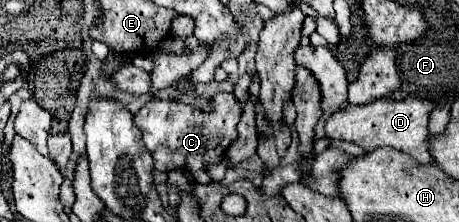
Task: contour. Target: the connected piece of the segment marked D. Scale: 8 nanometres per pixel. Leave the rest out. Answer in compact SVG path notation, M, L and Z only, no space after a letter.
M409 96L399 102L389 100L375 100L365 106L347 106L345 110L337 110L325 122L325 132L333 140L347 140L359 144L365 152L373 152L381 146L391 146L415 158L419 164L431 164L433 158L429 154L429 130L427 122L431 112L441 102L429 100L423 96Z

